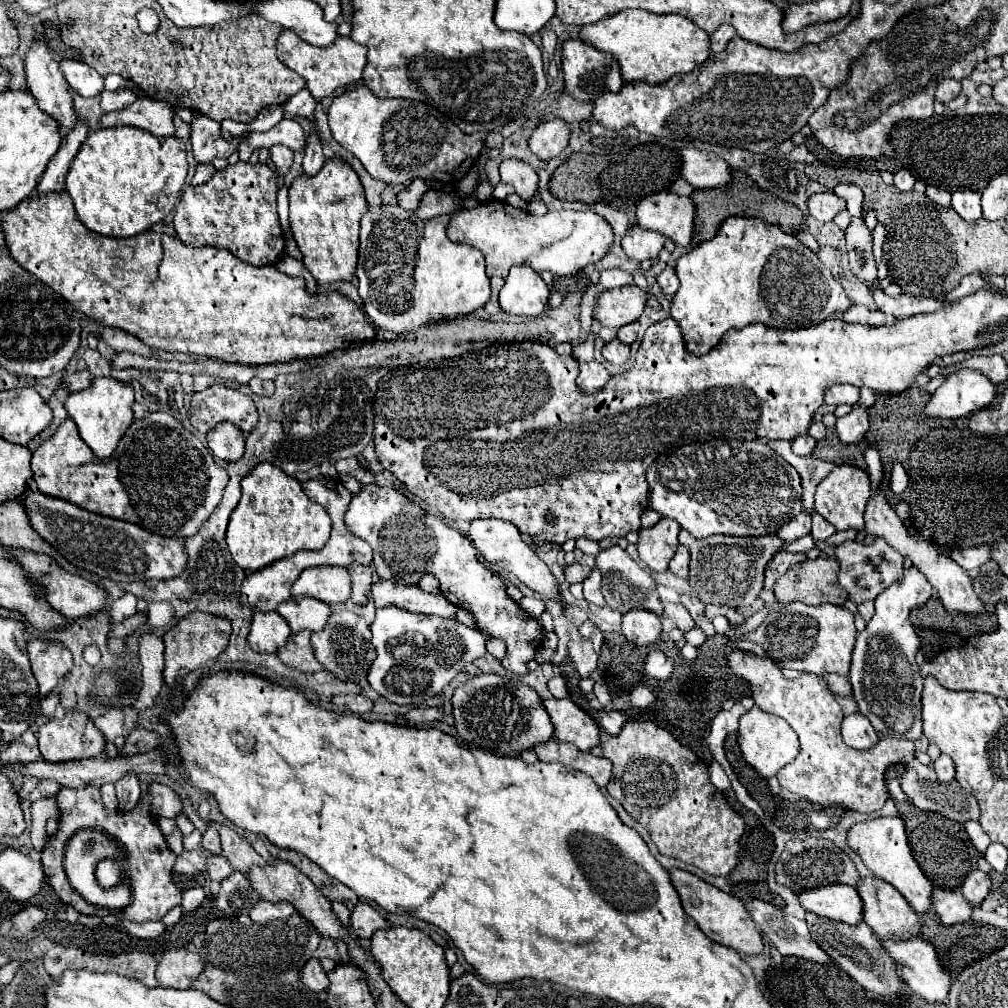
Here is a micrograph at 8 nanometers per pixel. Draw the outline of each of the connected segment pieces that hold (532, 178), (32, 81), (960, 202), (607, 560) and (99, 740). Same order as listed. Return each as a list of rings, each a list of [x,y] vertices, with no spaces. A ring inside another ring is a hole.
[[[504,159],[500,163],[500,177],[500,185],[494,189],[494,197],[500,201],[510,193],[518,193],[524,201],[528,201],[538,189],[536,171],[520,159]]]
[[[38,41],[30,47],[28,55],[26,55],[26,79],[28,79],[28,89],[30,93],[34,95],[34,99],[38,101],[38,107],[52,115],[56,121],[58,121],[58,129],[62,133],[62,137],[66,137],[68,131],[74,129],[74,123],[76,123],[76,113],[74,113],[74,103],[72,103],[72,95],[70,95],[70,89],[68,89],[68,83],[66,79],[62,77],[60,73],[60,67],[58,63],[52,59],[50,55],[50,49],[46,47],[44,41]]]
[[[958,189],[958,191],[952,193],[952,209],[964,221],[978,221],[978,219],[982,219],[980,201],[981,193],[978,191]]]
[[[618,545],[600,549],[600,553],[596,555],[594,567],[602,573],[602,595],[608,603],[608,607],[618,609],[622,613],[628,613],[630,609],[648,609],[648,611],[654,611],[656,615],[662,615],[662,603],[658,599],[654,579],[636,561],[632,561],[632,557],[628,555],[626,549],[618,547]]]
[[[70,711],[62,719],[50,719],[46,725],[42,725],[38,729],[38,749],[46,761],[60,763],[60,761],[102,755],[106,751],[106,739],[104,739],[102,731],[94,725],[94,721],[86,713]]]

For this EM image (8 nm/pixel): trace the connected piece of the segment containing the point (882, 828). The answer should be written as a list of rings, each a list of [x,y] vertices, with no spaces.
[[[882,817],[882,819],[856,823],[848,833],[848,845],[852,849],[856,849],[856,853],[862,857],[864,865],[876,877],[880,877],[886,883],[890,883],[892,887],[896,887],[908,899],[908,903],[914,907],[914,911],[926,913],[928,909],[932,909],[932,883],[928,881],[928,877],[922,873],[922,869],[918,867],[918,863],[912,857],[904,821],[900,817],[892,817],[892,819]]]

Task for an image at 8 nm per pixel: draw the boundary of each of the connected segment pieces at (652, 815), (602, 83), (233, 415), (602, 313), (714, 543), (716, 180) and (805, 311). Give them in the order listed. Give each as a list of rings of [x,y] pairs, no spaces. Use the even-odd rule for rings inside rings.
[[[628,721],[618,735],[602,733],[600,745],[594,747],[592,753],[612,761],[614,771],[606,787],[608,793],[632,815],[634,821],[650,831],[652,841],[658,845],[662,855],[696,865],[710,875],[730,875],[730,871],[738,865],[738,841],[746,829],[746,823],[744,817],[732,809],[722,791],[712,785],[708,765],[692,749],[684,747],[672,733],[650,721]]]
[[[568,39],[562,43],[562,71],[564,71],[564,93],[572,95],[580,103],[592,103],[604,91],[618,93],[622,87],[618,63],[610,55],[594,51],[594,47],[582,43],[580,39]]]
[[[218,383],[192,395],[190,423],[196,427],[196,431],[206,435],[222,421],[228,421],[240,431],[250,433],[258,423],[258,413],[252,399],[238,389]]]
[[[628,285],[620,289],[608,289],[596,299],[594,319],[606,327],[620,329],[626,323],[638,321],[646,307],[646,291]]]
[[[680,531],[678,541],[690,549],[690,585],[702,603],[714,605],[752,605],[764,587],[764,567],[784,545],[776,535],[754,539],[734,539],[728,535],[712,535],[694,539],[688,531]]]
[[[682,149],[680,157],[680,177],[686,179],[692,187],[706,189],[730,183],[730,167],[724,159],[710,153],[702,153],[698,149]]]
[[[726,217],[714,239],[700,243],[694,251],[676,261],[676,273],[680,289],[672,299],[670,317],[680,325],[684,341],[694,355],[708,353],[732,327],[740,329],[750,323],[764,323],[776,329],[800,329],[818,325],[834,311],[846,311],[850,307],[844,289],[818,261],[816,253],[802,245],[794,235],[754,217]]]

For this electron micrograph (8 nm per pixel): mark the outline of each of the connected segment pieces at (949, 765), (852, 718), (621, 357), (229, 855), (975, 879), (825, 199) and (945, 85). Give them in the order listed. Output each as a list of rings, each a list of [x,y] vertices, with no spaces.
[[[940,755],[936,761],[934,761],[934,771],[938,775],[938,779],[950,783],[954,781],[954,775],[956,775],[956,767],[954,767],[954,761],[950,761],[948,755]]]
[[[860,713],[844,717],[842,737],[844,737],[846,745],[850,745],[852,749],[858,749],[858,751],[866,751],[882,739],[882,735],[876,733],[872,723],[866,717],[862,717]]]
[[[612,339],[612,341],[608,341],[608,343],[602,347],[602,355],[604,355],[604,359],[606,359],[608,363],[612,363],[612,365],[622,365],[622,363],[626,363],[628,357],[630,357],[630,347],[628,347],[626,343],[618,341],[618,339]]]
[[[220,825],[218,831],[222,837],[222,853],[236,871],[246,873],[252,865],[266,865],[266,861],[252,849],[252,845],[244,841],[236,831],[226,825]]]
[[[980,869],[972,871],[962,885],[962,893],[972,905],[980,905],[984,897],[990,893],[990,877]]]
[[[826,191],[826,193],[818,193],[818,195],[812,195],[808,199],[808,209],[810,209],[810,215],[822,223],[828,223],[834,219],[836,213],[840,213],[842,209],[846,209],[846,201],[840,199],[838,195],[834,195],[832,191]]]
[[[942,79],[942,81],[936,85],[934,97],[936,97],[936,101],[940,101],[940,103],[948,103],[948,101],[952,101],[958,93],[960,93],[960,81]]]

